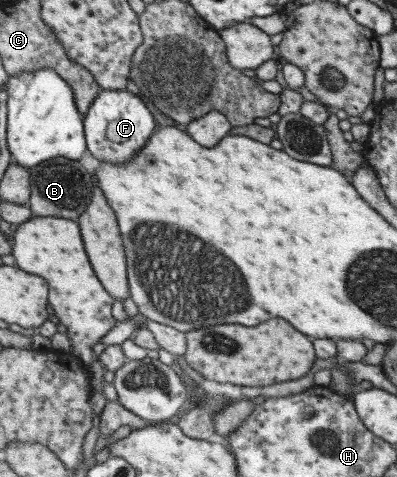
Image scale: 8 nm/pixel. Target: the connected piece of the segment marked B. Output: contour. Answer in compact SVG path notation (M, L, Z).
M63 157L45 160L28 168L30 174L30 197L27 205L35 217L59 217L75 220L81 210L89 204L91 188L95 180L91 180L89 172L83 168L79 161Z

